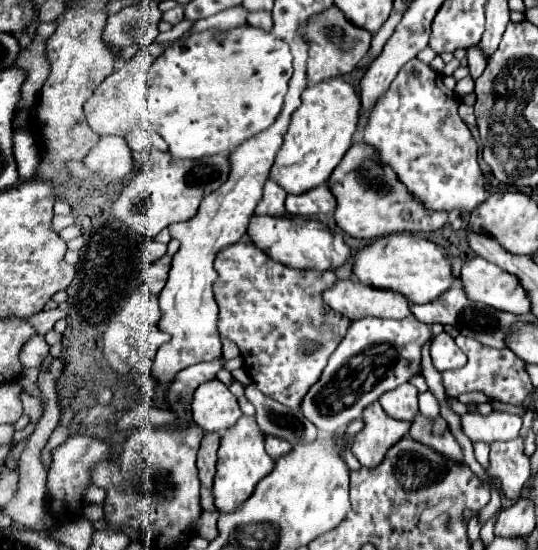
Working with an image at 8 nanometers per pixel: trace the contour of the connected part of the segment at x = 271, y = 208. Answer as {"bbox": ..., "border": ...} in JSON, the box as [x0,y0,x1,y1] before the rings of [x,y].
{"bbox":[256,181,286,217],"border":[[[266,181],[264,185],[264,197],[262,201],[258,203],[258,209],[256,209],[256,215],[276,215],[276,217],[282,217],[286,213],[284,209],[284,199],[286,199],[286,193],[282,193],[274,181]]]}

